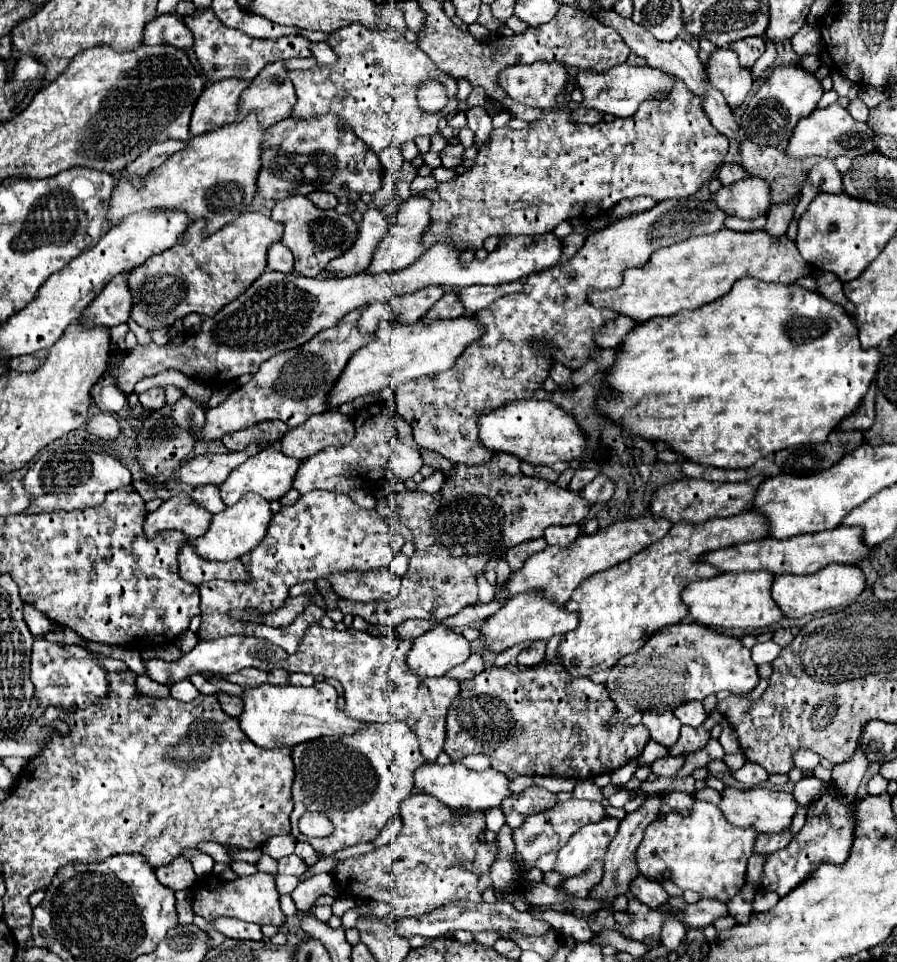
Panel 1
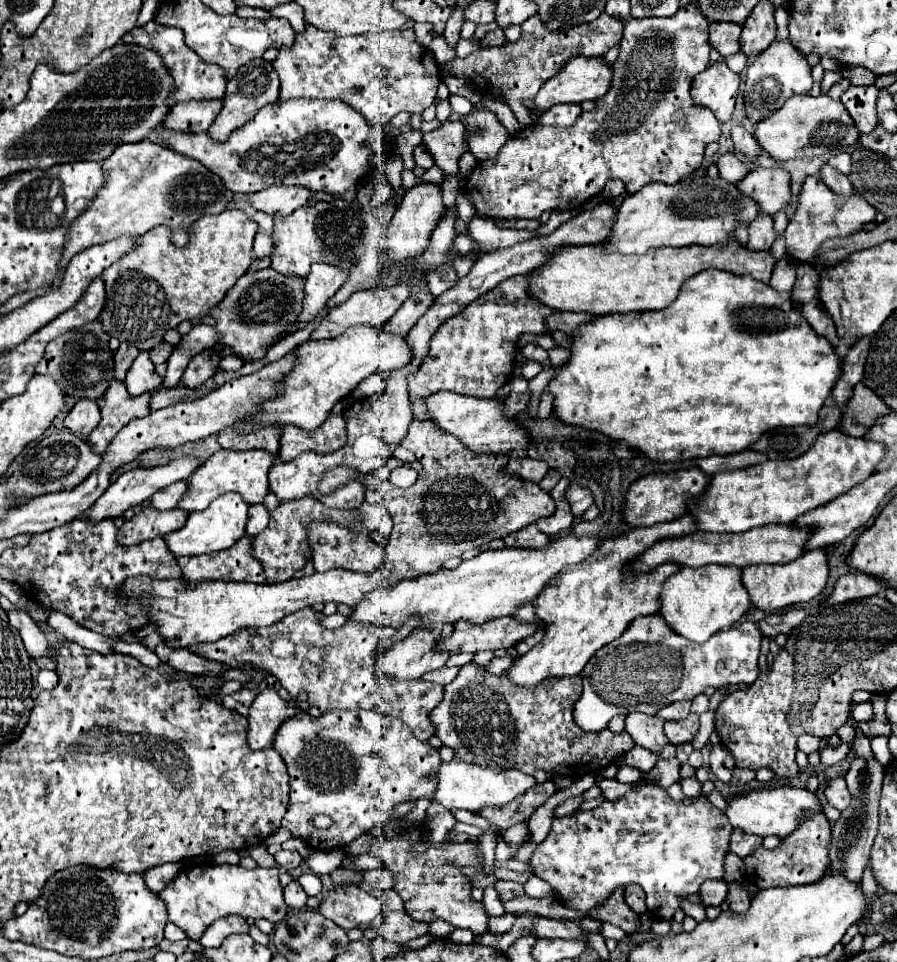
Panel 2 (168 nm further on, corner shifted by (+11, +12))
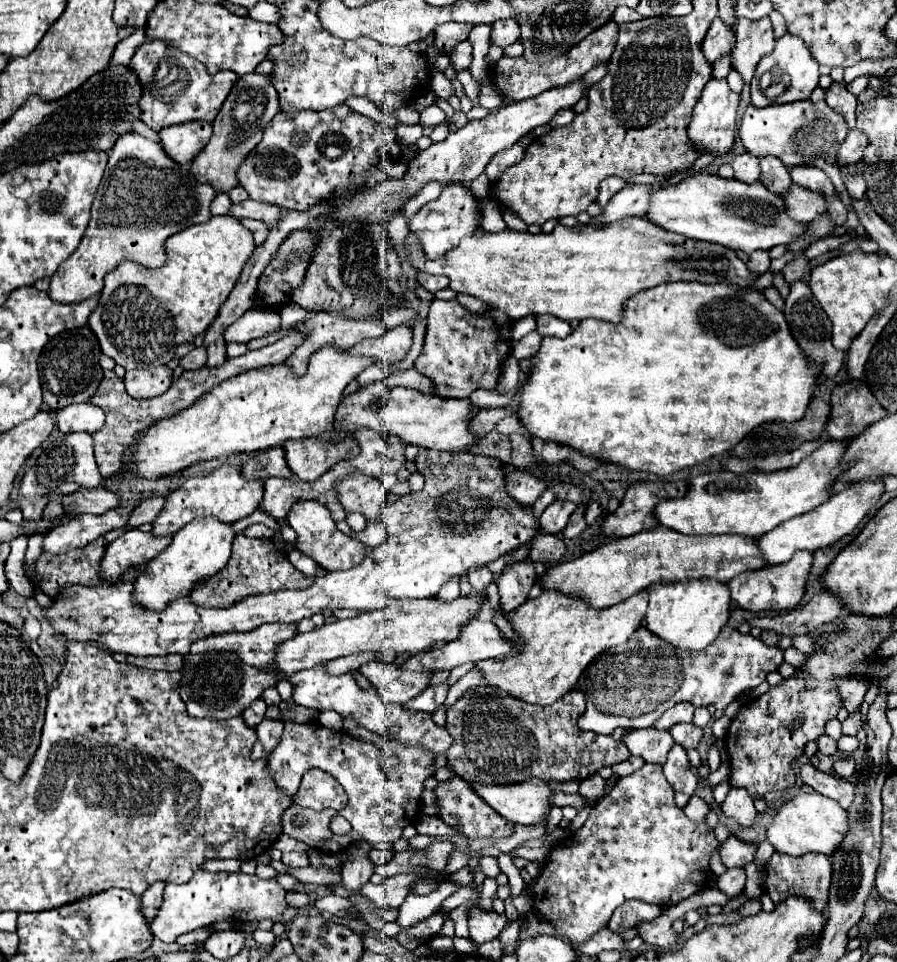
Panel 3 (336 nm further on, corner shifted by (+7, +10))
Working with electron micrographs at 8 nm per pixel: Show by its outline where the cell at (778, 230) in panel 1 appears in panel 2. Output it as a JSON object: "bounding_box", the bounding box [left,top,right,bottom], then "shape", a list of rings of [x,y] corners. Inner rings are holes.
{"bounding_box":[747,214,777,250],"shape":[[[763,214],[761,218],[755,218],[749,224],[749,242],[747,246],[751,250],[769,250],[777,232],[773,230],[773,216]]]}

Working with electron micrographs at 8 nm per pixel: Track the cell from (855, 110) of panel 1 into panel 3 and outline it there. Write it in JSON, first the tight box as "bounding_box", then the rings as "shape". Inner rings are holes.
{"bounding_box":[835,128,867,166],"shape":[[[855,128],[847,134],[845,142],[841,144],[837,156],[835,156],[835,166],[855,166],[863,158],[863,148],[867,144],[867,138]]]}

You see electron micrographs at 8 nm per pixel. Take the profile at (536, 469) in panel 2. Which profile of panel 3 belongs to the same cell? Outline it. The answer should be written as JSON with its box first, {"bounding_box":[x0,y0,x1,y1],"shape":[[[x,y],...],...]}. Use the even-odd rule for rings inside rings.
{"bounding_box":[507,470,547,508],"shape":[[[513,470],[507,478],[507,492],[509,496],[513,496],[513,500],[517,500],[519,504],[525,504],[525,508],[533,506],[535,500],[543,494],[543,490],[547,488],[543,480],[535,478],[529,472],[521,472],[521,470]]]}

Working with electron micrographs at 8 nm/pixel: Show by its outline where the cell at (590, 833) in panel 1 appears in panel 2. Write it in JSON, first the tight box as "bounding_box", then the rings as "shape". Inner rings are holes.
{"bounding_box":[533,778,733,920],"shape":[[[695,778],[679,782],[684,784],[684,795],[691,800],[689,804],[677,804],[667,796],[665,788],[645,784],[629,792],[619,802],[603,802],[601,806],[587,812],[553,818],[551,832],[541,844],[537,844],[533,852],[533,874],[549,882],[559,900],[565,900],[571,908],[583,912],[589,912],[591,908],[601,904],[617,886],[639,884],[647,894],[649,914],[661,920],[671,920],[675,910],[679,908],[681,896],[697,892],[699,886],[709,878],[723,880],[723,860],[729,852],[729,836],[733,832],[729,820],[701,792],[701,782]]]}

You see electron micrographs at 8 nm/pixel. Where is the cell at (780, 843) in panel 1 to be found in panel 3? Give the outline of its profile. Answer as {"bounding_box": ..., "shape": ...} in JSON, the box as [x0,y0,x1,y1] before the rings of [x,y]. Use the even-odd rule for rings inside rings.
{"bounding_box":[719,836,757,868],"shape":[[[729,836],[727,842],[721,846],[719,854],[721,854],[725,868],[737,868],[737,866],[751,864],[755,850],[757,850],[755,844],[747,844],[747,842],[737,840],[735,836]]]}

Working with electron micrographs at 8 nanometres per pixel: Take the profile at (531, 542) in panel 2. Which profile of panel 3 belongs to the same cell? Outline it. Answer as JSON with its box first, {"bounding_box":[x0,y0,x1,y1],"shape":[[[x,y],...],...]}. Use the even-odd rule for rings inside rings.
{"bounding_box":[529,534,567,564],"shape":[[[545,534],[545,536],[539,536],[531,542],[531,550],[529,550],[529,558],[533,562],[543,562],[543,564],[551,564],[551,562],[557,562],[565,556],[567,552],[567,546],[561,538],[557,536],[551,536],[551,534]]]}

